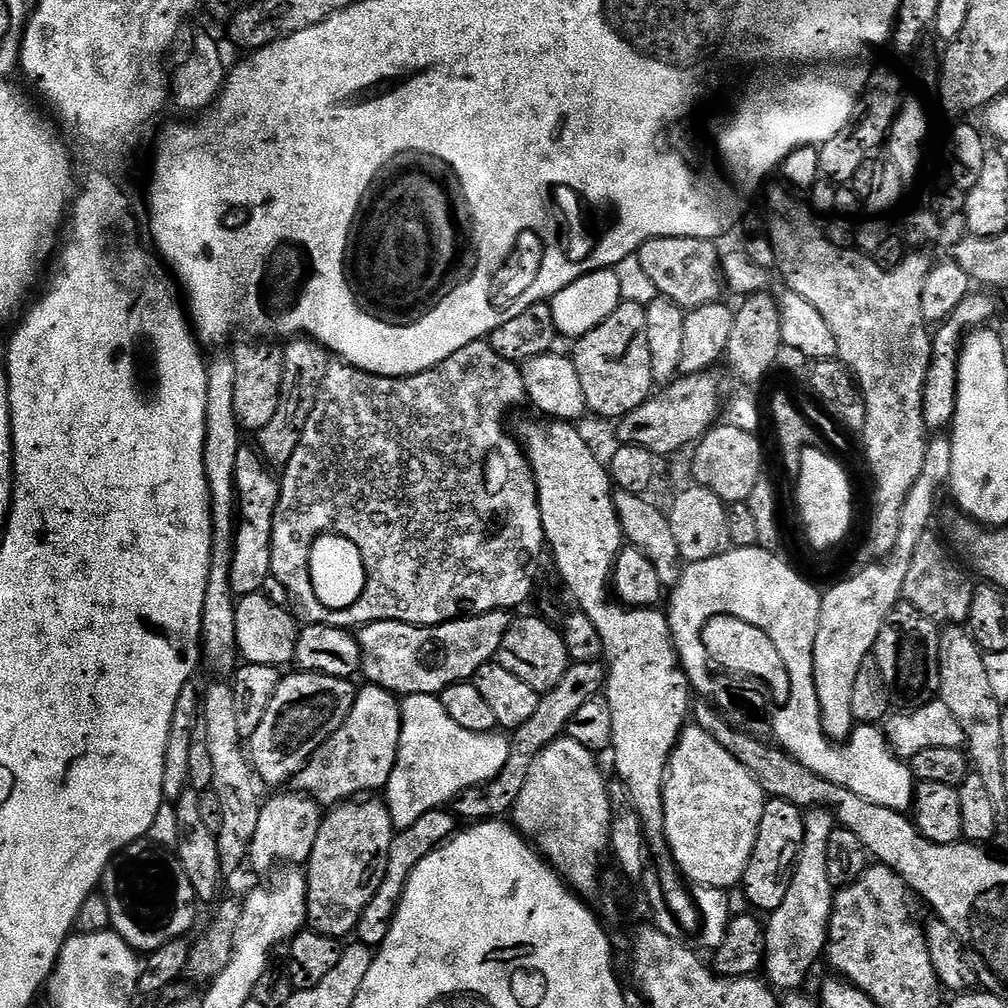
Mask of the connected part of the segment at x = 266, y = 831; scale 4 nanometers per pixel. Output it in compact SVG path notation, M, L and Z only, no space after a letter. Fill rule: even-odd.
M289 790L273 800L265 799L260 805L258 827L250 842L247 867L252 867L256 872L268 872L271 868L279 869L281 866L307 865L314 850L314 842L318 839L321 819L321 805L302 792Z

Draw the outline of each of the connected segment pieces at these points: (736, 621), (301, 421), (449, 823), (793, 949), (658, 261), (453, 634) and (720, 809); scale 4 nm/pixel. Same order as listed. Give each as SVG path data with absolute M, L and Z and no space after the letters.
M715 616L706 622L702 642L705 657L721 673L733 672L758 678L758 682L766 682L766 686L770 686L770 694L777 698L787 698L790 694L790 670L786 670L786 662L782 662L778 646L770 642L770 634L758 630L758 626L750 626L750 622L742 622L742 618L737 616Z
M311 338L289 340L292 341L283 345L284 369L278 411L274 413L274 419L258 434L260 455L273 470L283 470L290 462L290 458L294 458L294 450L298 450L300 435L310 418L310 410L314 410L314 402L318 402L318 394L322 390L322 378L326 378L326 370L330 363L328 349L322 347L317 340Z
M435 808L422 814L422 818L418 818L418 822L414 822L414 826L406 826L393 835L390 842L390 858L386 858L386 878L382 878L378 890L374 890L374 898L370 898L370 902L366 902L366 910L362 910L362 918L358 918L354 936L359 943L365 944L373 950L379 948L380 943L386 938L386 934L390 934L394 914L400 905L406 882L410 878L410 874L414 874L414 866L418 866L418 862L422 862L422 858L430 855L435 848L448 843L457 831L457 817L444 808Z
M810 808L804 812L804 841L792 870L790 890L786 890L782 906L767 917L764 930L762 972L773 989L803 989L800 987L804 979L811 974L816 959L819 956L821 959L825 951L834 899L830 874L826 874L826 846L830 846L830 834L837 826L836 817L827 808Z
M663 236L650 238L640 247L639 258L642 269L650 281L657 286L659 295L674 302L679 308L691 310L707 304L717 303L721 299L721 253L716 253L717 245L702 238L678 238Z
M511 611L483 612L480 616L470 616L459 620L448 620L445 624L417 626L406 622L374 622L365 624L355 633L360 643L362 654L363 679L369 684L382 686L388 692L396 693L397 697L405 696L436 696L455 684L463 684L475 677L483 664L491 664L496 660L496 651L502 646L502 638L506 638L506 630L510 630L514 616Z
M685 727L668 760L668 774L664 778L664 839L668 841L671 859L685 881L701 888L735 889L743 881L744 871L752 857L765 803L764 791L734 754L722 750L706 730Z

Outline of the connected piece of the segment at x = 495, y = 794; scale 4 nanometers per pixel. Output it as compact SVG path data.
M600 662L569 663L566 674L554 690L543 693L534 715L522 726L518 726L510 736L508 761L502 766L494 779L489 780L483 787L468 788L454 801L454 812L461 821L483 822L485 820L498 820L507 817L513 806L518 802L518 794L522 794L522 786L526 786L526 777L530 774L530 766L534 766L534 758L550 746L550 742L561 739L568 731L568 723L574 714L590 698L601 695L606 688L606 668Z

